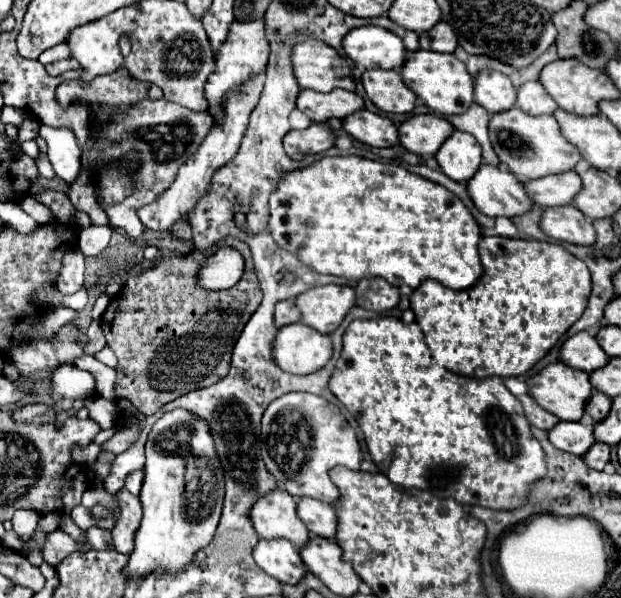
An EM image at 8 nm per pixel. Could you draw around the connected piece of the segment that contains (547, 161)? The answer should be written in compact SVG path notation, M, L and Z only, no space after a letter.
M514 107L502 113L494 113L490 117L488 129L498 159L506 163L520 181L544 177L548 173L570 171L580 159L580 153L576 153L574 145L564 141L564 137L560 135L554 115L528 115L522 109Z

